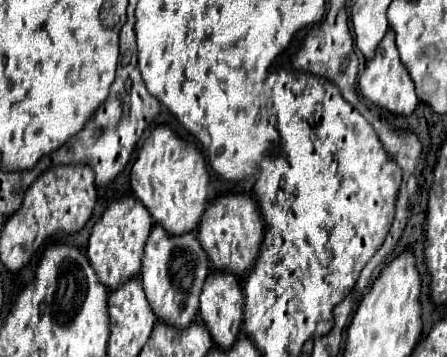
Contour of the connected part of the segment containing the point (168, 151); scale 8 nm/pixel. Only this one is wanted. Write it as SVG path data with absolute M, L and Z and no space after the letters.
M160 125L144 141L136 163L130 171L134 195L148 209L152 219L166 229L166 233L184 235L198 229L200 217L208 203L208 171L200 149L174 135L170 127Z

